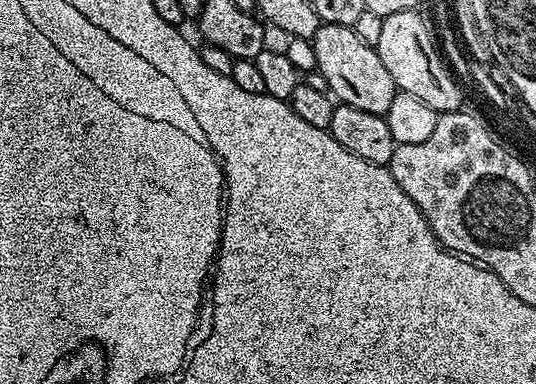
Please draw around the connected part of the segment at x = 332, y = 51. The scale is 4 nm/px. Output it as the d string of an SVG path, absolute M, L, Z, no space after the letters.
M322 23L314 36L316 50L316 71L324 76L335 101L356 106L356 110L368 110L368 114L385 116L388 106L392 106L392 98L396 91L392 82L392 74L380 62L377 48L364 46L360 38L356 38L353 27L342 24Z

